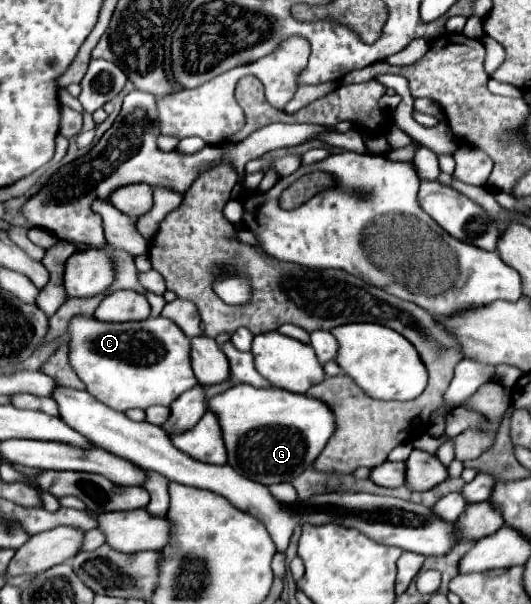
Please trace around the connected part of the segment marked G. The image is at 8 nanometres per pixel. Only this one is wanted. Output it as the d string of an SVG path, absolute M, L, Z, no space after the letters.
M233 385L229 391L209 399L209 411L213 411L219 417L219 423L223 429L223 441L229 457L227 463L243 477L249 477L251 481L257 481L263 485L291 481L297 475L301 475L305 469L309 469L337 429L335 413L325 401L291 393L285 389L277 389L277 387L257 389L253 385Z

